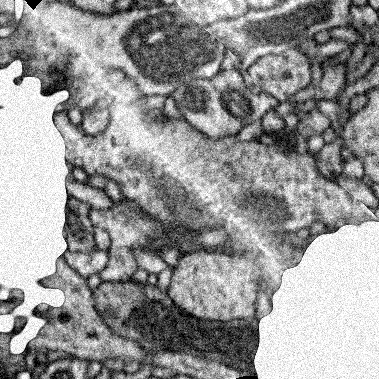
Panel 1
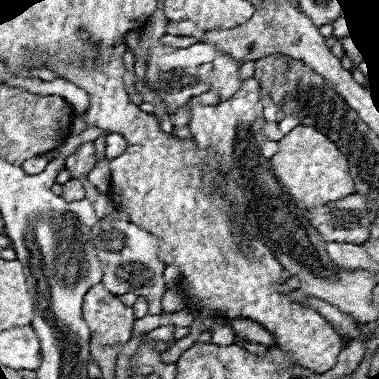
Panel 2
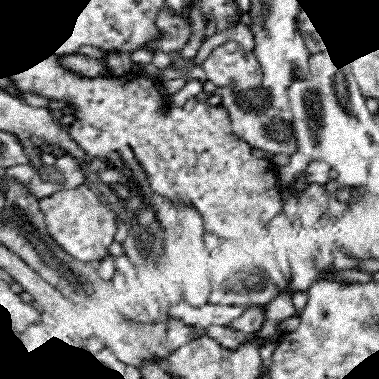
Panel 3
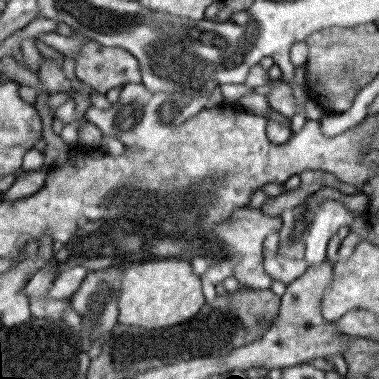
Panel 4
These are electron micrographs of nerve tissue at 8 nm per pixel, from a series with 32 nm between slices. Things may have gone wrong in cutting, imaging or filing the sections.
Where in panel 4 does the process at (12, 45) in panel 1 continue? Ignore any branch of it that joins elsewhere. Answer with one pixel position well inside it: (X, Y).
(340, 61)

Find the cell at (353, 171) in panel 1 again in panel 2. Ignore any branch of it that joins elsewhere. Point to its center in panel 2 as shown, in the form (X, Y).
(223, 333)

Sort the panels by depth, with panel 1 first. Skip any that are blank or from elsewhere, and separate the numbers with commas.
1, 4, 2, 3

